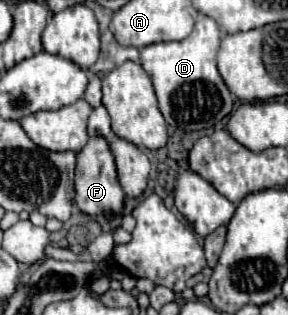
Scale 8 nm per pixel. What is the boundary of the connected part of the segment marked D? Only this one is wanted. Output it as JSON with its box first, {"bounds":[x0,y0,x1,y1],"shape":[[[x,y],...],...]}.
{"bounds":[141,16,233,130],"shape":[[[209,16],[193,19],[193,32],[179,42],[159,42],[141,48],[141,66],[151,76],[165,122],[179,130],[207,130],[221,122],[233,106],[233,94],[217,70],[221,30]]]}

